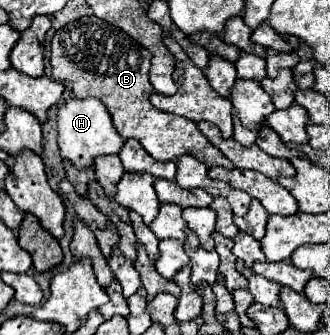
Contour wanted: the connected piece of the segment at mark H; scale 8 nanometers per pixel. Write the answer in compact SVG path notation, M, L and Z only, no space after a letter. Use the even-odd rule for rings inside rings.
M71 98L71 100L67 100L63 106L59 106L57 122L59 122L61 156L65 160L73 162L77 168L91 168L93 160L97 156L119 154L123 144L125 144L125 140L113 128L113 122L111 122L107 108L97 98L85 98L85 100Z

